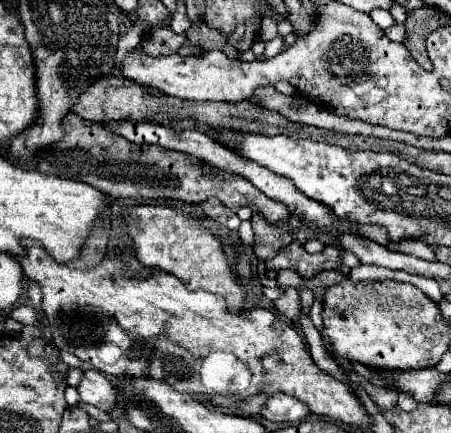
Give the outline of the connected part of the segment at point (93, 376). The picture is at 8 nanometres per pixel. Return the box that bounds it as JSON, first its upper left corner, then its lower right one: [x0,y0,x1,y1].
[77,369,115,411]

